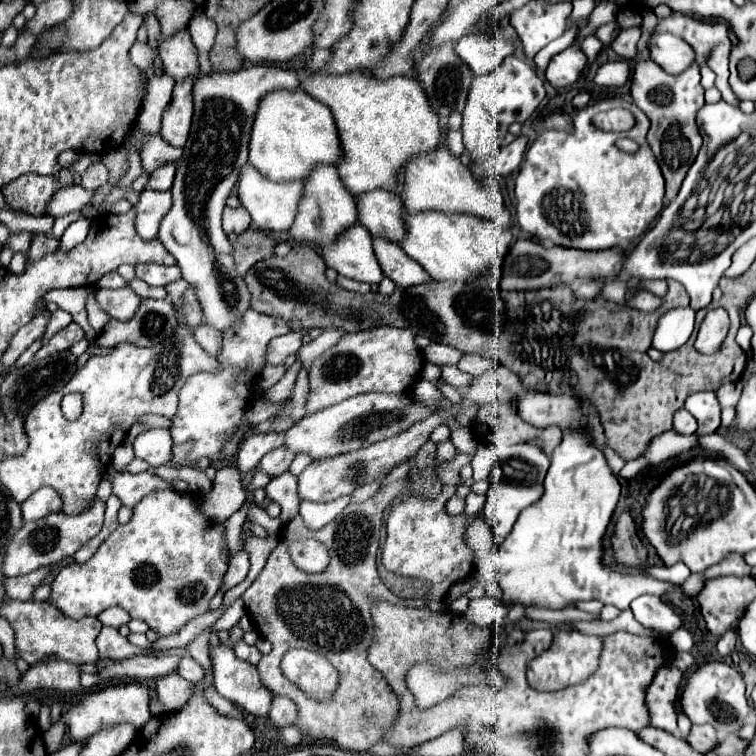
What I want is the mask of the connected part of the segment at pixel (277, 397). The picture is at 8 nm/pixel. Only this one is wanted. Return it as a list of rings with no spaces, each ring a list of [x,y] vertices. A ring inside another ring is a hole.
[[[296,361],[296,363],[286,371],[286,375],[284,375],[274,387],[270,387],[270,389],[264,393],[264,399],[266,399],[266,401],[270,401],[270,403],[282,403],[282,401],[286,401],[286,399],[290,397],[290,391],[292,391],[296,373],[298,373],[298,363],[300,363],[300,361]]]

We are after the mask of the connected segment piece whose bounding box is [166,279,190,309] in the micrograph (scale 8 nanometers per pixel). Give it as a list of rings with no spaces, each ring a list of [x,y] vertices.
[[[184,279],[166,285],[166,289],[168,289],[168,299],[176,305],[176,309],[180,309],[180,305],[182,305],[182,293],[184,293],[188,287],[190,287],[190,285],[188,285]]]

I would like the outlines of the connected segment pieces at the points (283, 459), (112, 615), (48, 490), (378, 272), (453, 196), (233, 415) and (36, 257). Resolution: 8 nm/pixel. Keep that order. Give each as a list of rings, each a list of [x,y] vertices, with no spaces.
[[[278,447],[260,459],[260,463],[256,465],[256,471],[262,471],[270,477],[278,477],[284,471],[288,471],[292,459],[294,459],[294,455],[290,455],[290,451],[286,451],[286,447]]]
[[[110,607],[110,609],[102,611],[98,615],[98,619],[102,621],[102,625],[108,625],[108,627],[118,629],[120,625],[126,625],[130,621],[130,615],[122,607]]]
[[[40,487],[22,503],[22,517],[24,521],[36,521],[50,513],[60,511],[62,501],[52,487]]]
[[[350,227],[334,247],[326,247],[324,261],[328,267],[336,269],[340,275],[366,281],[366,283],[380,283],[384,273],[380,263],[374,255],[372,235],[366,227]]]
[[[444,145],[432,151],[430,155],[420,155],[406,163],[408,167],[402,171],[402,203],[408,213],[422,213],[422,211],[440,211],[440,213],[466,213],[480,219],[490,219],[496,223],[500,231],[510,231],[514,221],[510,211],[504,205],[504,197],[496,183],[478,183],[468,167],[460,163]]]
[[[246,311],[242,323],[238,327],[232,327],[230,331],[224,331],[224,343],[222,343],[222,355],[218,355],[218,361],[222,363],[222,371],[218,375],[206,375],[196,373],[190,379],[186,379],[182,391],[180,391],[180,405],[178,413],[172,419],[172,439],[174,439],[174,463],[196,463],[202,457],[208,457],[210,461],[220,459],[222,445],[236,433],[238,427],[248,425],[242,421],[242,415],[250,403],[250,391],[248,387],[258,379],[260,371],[264,369],[264,355],[270,339],[278,335],[286,335],[290,327],[284,323],[284,319],[270,317],[270,315],[258,315],[256,311]]]
[[[36,233],[28,257],[30,257],[32,263],[34,263],[34,261],[40,261],[44,255],[54,253],[54,251],[58,249],[58,245],[60,245],[58,239],[54,239],[54,237],[50,237],[50,235],[44,235],[44,233]]]

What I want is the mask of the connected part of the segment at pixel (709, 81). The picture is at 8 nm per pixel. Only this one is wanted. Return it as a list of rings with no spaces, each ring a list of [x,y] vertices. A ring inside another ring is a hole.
[[[698,59],[698,63],[700,63],[700,73],[702,73],[702,87],[704,87],[704,89],[714,87],[714,79],[716,79],[714,71],[712,71],[702,59]]]

